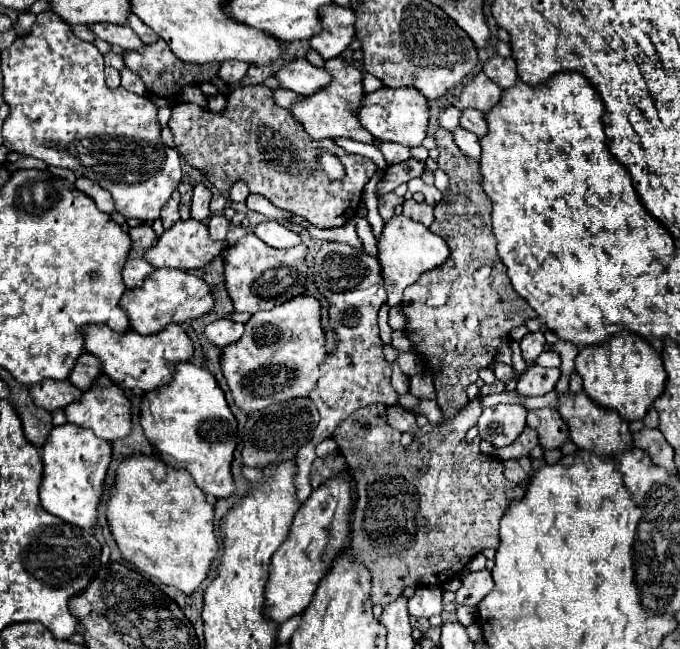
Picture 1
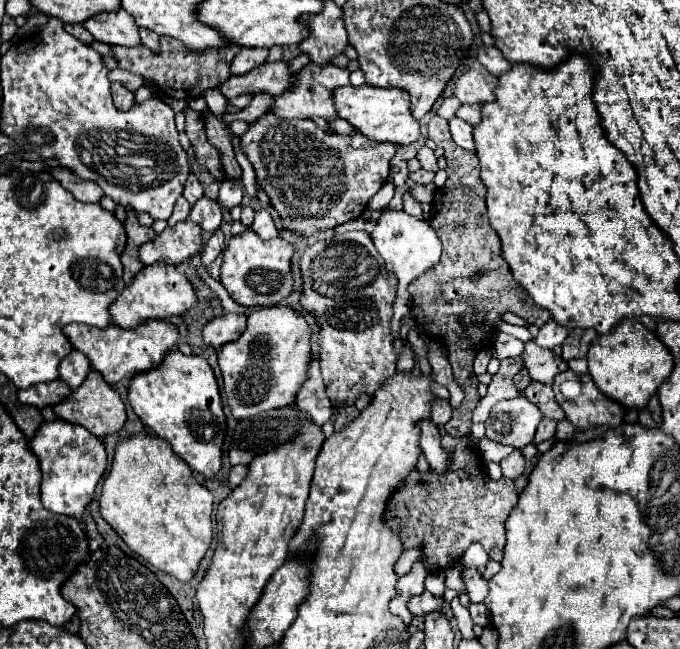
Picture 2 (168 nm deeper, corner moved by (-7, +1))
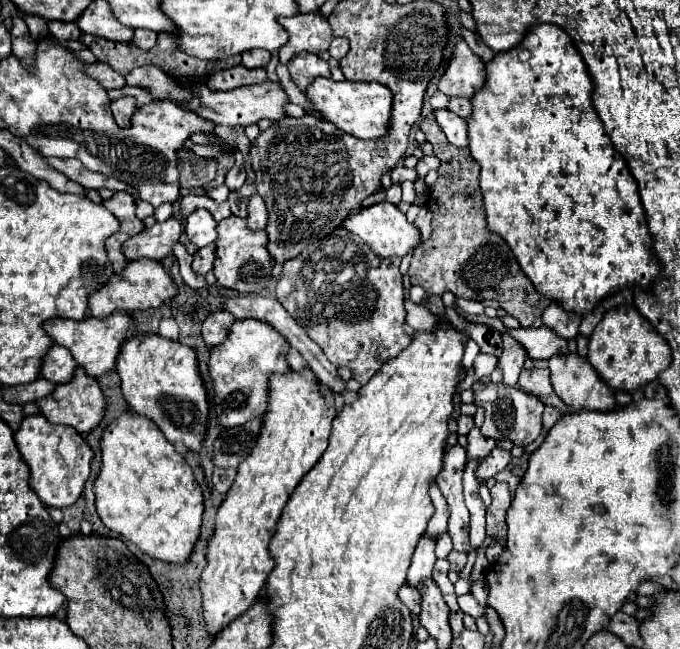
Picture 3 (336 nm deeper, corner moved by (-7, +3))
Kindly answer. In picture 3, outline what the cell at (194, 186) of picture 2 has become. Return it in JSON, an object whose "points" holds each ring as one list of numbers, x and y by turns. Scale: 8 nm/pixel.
{"points":[[179,150,179,172,181,172,181,188,195,190,209,184,215,178,217,166,209,158,195,156,189,150]]}

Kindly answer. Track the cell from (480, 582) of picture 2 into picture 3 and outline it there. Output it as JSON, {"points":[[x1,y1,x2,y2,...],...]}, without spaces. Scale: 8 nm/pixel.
{"points":[[451,550,451,554,447,556,447,560,451,562,451,570,455,570,455,572,461,572,461,570,465,568,465,564,467,564,467,554,461,554,461,552,455,552,455,550]]}

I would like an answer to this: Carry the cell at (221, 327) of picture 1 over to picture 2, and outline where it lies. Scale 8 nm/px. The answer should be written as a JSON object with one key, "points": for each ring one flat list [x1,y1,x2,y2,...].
{"points":[[223,314,213,318,203,328,203,340,211,348,221,348,227,342,237,340,245,330,245,314]]}

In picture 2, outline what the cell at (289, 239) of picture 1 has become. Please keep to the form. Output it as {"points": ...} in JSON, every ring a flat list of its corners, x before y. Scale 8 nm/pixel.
{"points":[[259,208,255,212,255,220,251,224,251,230,261,236,263,240,271,240,271,238,277,238,279,236,279,230,275,228,275,222,271,218,271,214,265,210,265,208]]}

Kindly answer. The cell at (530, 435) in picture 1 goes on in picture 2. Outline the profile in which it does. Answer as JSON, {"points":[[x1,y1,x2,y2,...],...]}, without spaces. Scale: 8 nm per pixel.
{"points":[[543,418,541,424,539,424,539,428,537,428,535,442,543,442,543,440,549,440,549,438,555,438,555,426,557,426,557,420]]}

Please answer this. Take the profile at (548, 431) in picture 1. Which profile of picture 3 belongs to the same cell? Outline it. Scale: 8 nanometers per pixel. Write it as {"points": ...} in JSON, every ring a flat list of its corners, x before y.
{"points":[[533,368,533,370,523,370,519,376,519,386,523,392,545,398,553,394,553,386,549,380,549,370,547,368]]}

